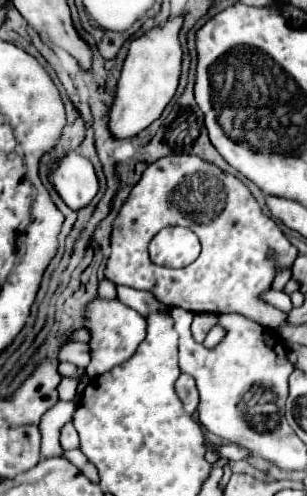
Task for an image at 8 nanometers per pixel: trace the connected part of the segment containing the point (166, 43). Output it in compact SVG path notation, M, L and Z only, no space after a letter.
M175 16L159 26L153 26L143 36L131 42L129 54L121 70L115 104L109 116L109 128L115 138L131 138L141 130L145 130L151 122L155 122L163 114L165 106L175 96L183 62L183 48L179 42L183 22L185 16Z

